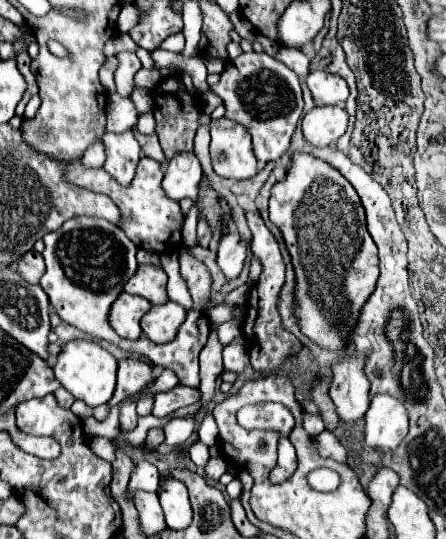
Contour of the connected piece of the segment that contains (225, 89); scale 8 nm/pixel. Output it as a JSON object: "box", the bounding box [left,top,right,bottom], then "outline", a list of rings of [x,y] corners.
{"box":[212,53,304,163],"outline":[[[242,53],[238,59],[228,61],[220,83],[212,91],[224,101],[226,119],[244,125],[252,135],[254,155],[260,163],[276,161],[288,151],[292,129],[296,129],[304,109],[298,75],[290,67],[266,53]]]}

